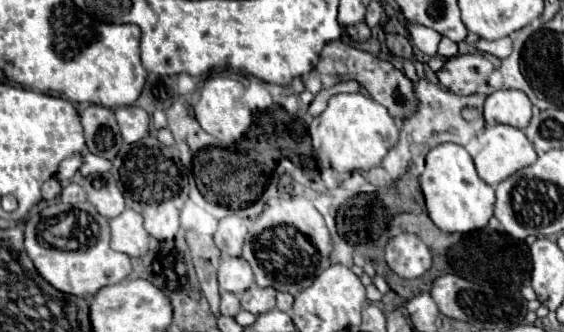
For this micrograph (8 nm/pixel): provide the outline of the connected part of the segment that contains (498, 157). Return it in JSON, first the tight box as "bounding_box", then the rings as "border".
{"bounding_box":[474,124,536,186],"border":[[[504,124],[486,126],[484,132],[478,136],[478,142],[480,142],[480,150],[474,156],[474,164],[476,164],[476,170],[478,170],[480,178],[490,186],[496,186],[498,182],[506,180],[514,172],[518,172],[518,170],[536,162],[536,150],[532,146],[532,142],[518,128],[504,126]]]}

